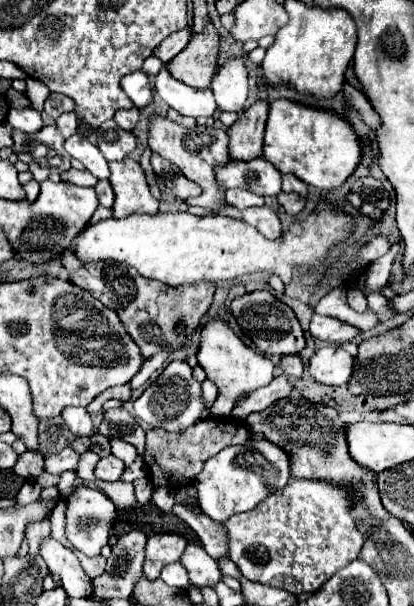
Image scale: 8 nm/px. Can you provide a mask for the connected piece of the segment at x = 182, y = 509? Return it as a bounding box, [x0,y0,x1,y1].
[173,502,227,560]

